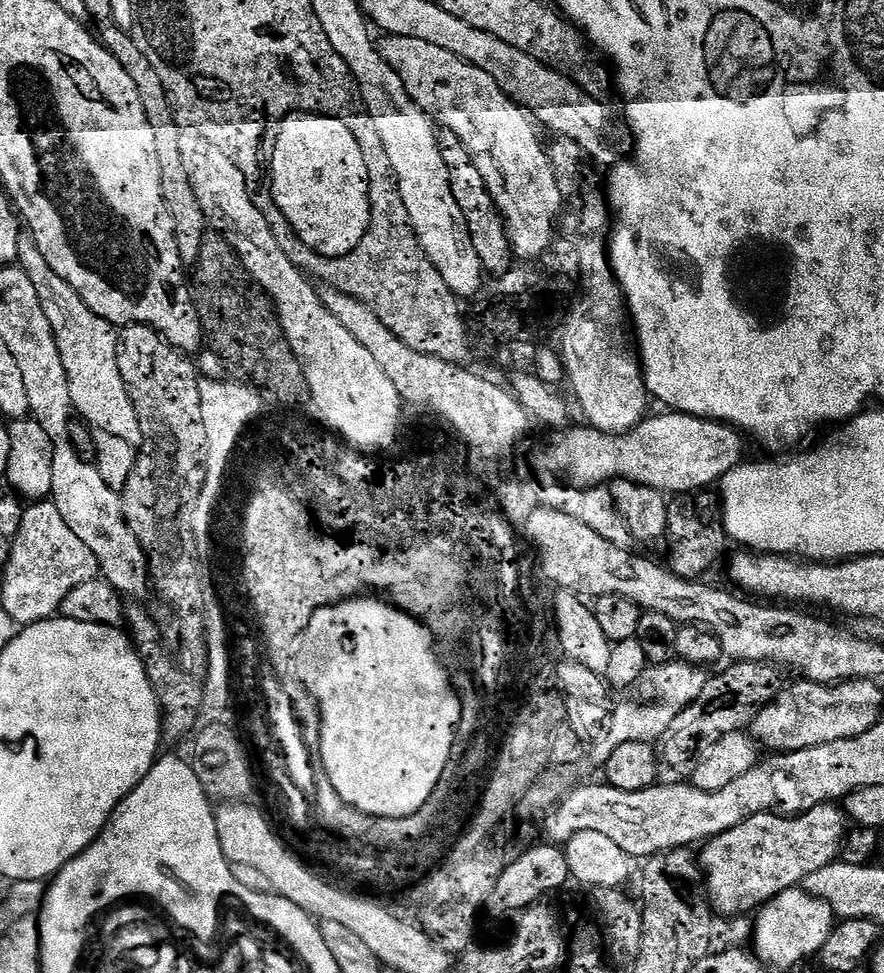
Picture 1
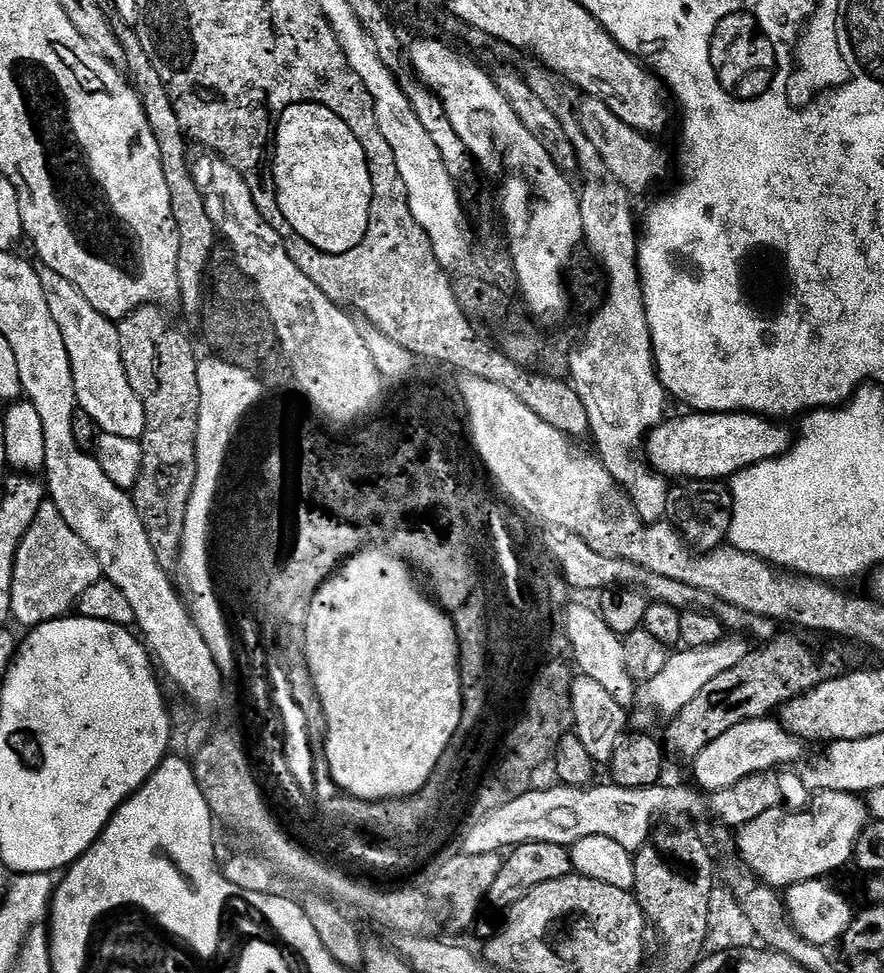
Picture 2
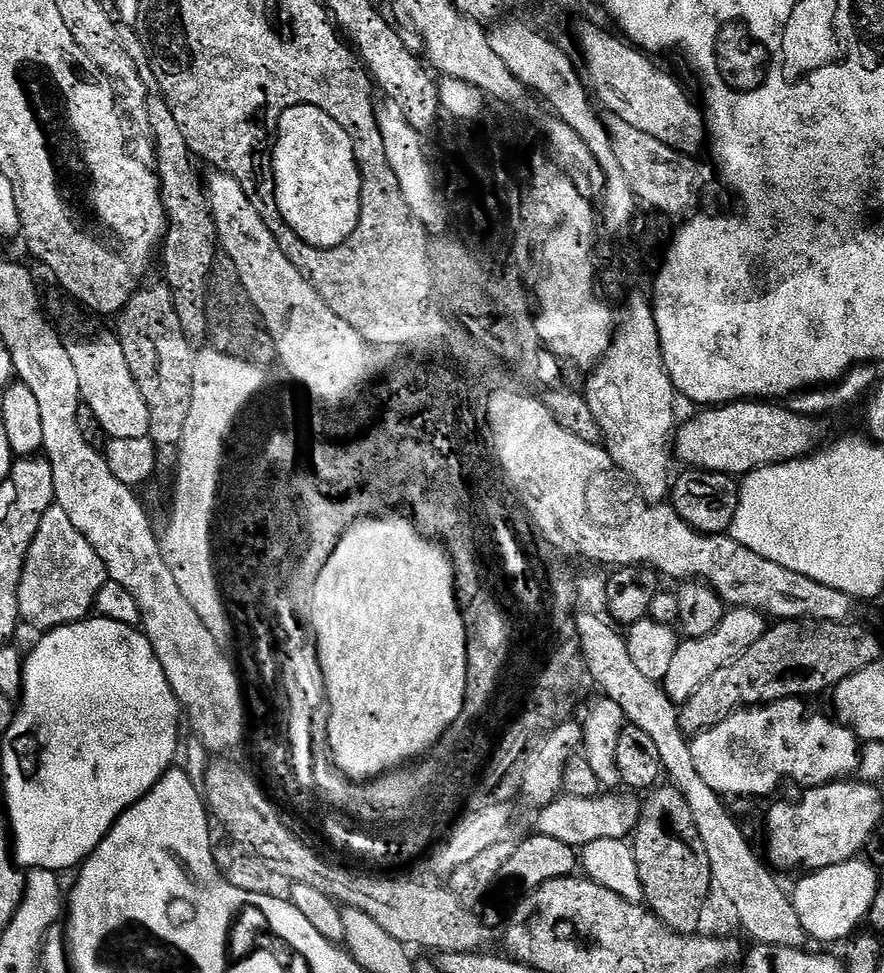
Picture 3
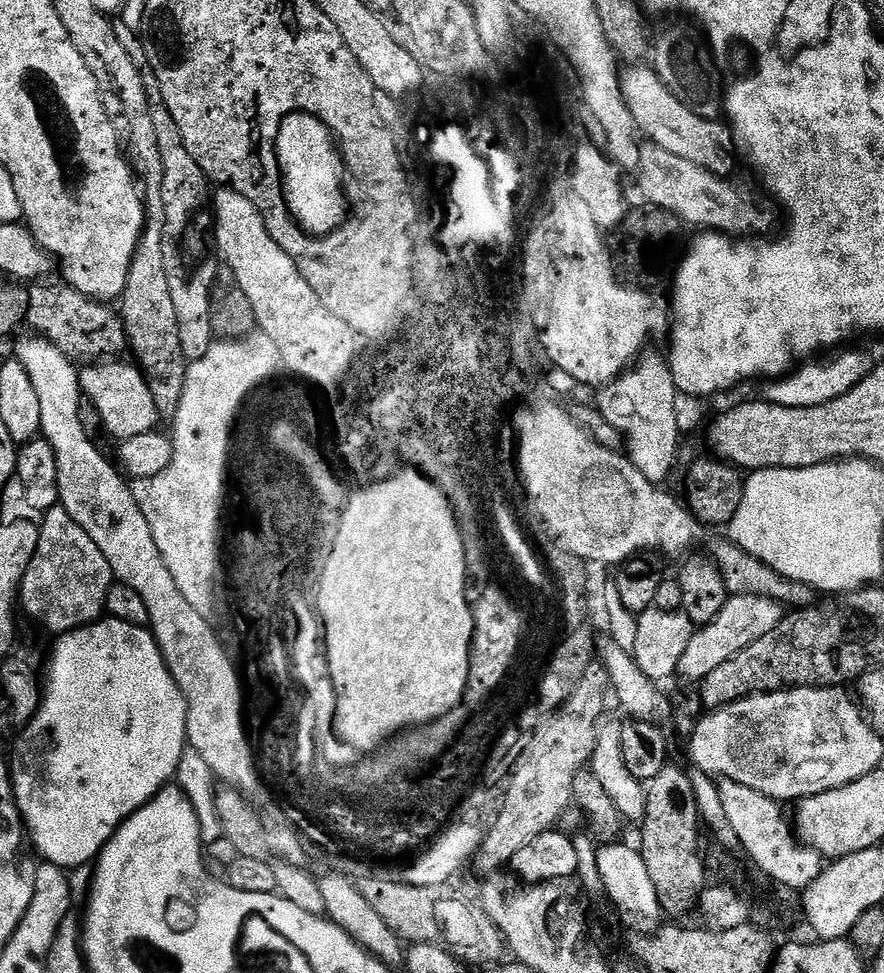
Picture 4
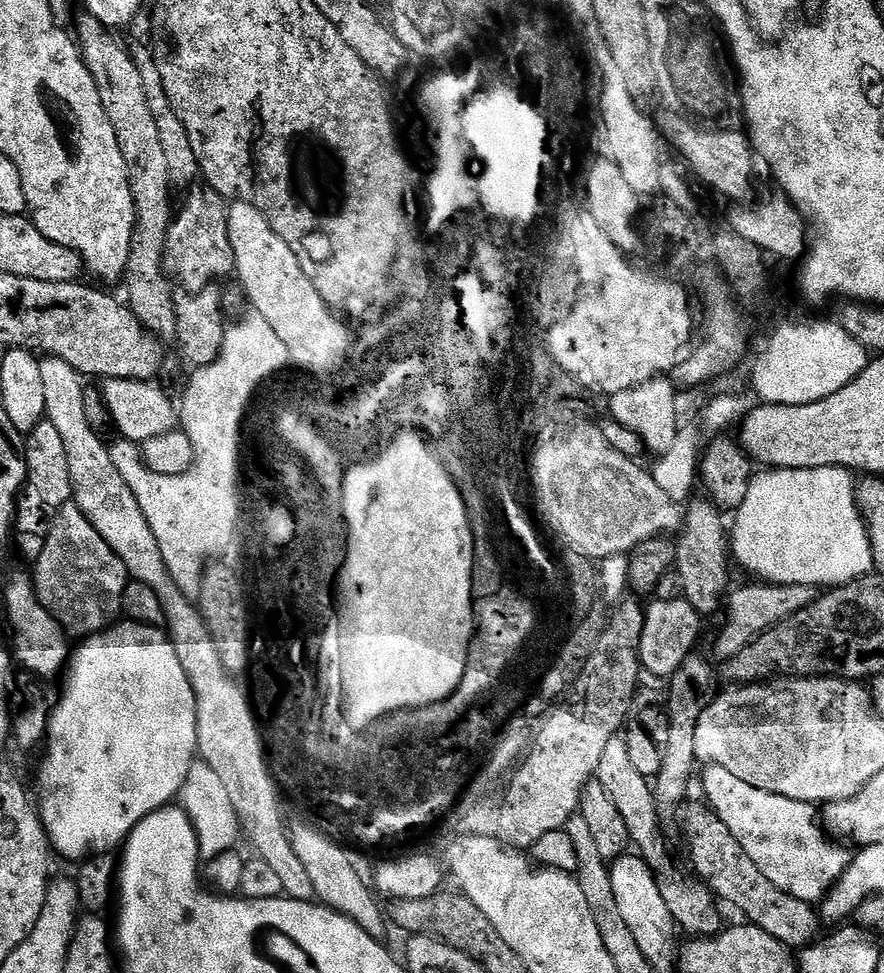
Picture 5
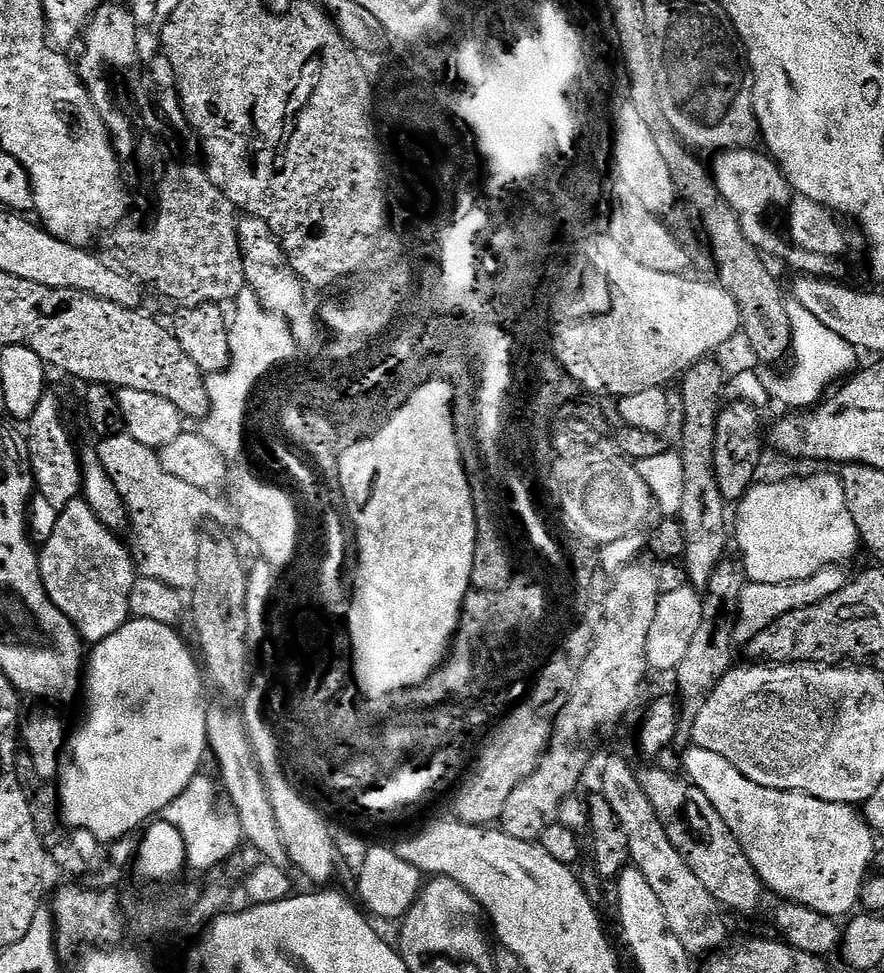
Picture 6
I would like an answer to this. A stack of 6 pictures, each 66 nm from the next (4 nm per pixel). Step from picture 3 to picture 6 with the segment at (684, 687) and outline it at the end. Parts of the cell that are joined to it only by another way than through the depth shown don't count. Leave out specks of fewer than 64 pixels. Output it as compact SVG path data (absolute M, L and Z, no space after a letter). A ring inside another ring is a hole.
M833 566L818 570L818 574L801 580L745 583L740 595L734 600L734 604L736 604L736 616L734 612L735 643L747 646L758 634L762 634L762 630L766 630L766 626L778 622L778 618L782 618L782 614L790 614L794 610L814 606L814 602L822 602L822 598L828 598L830 594L836 594L838 590L842 590L850 579L849 573L844 573L844 570L843 567Z

